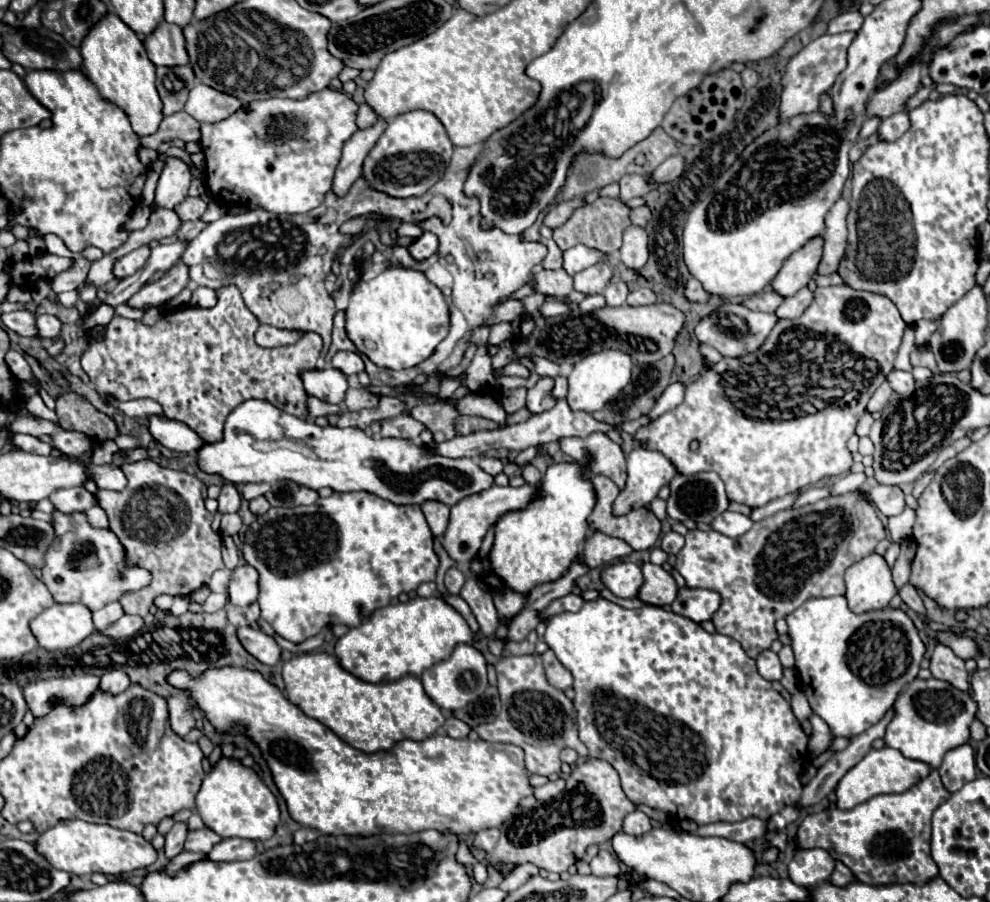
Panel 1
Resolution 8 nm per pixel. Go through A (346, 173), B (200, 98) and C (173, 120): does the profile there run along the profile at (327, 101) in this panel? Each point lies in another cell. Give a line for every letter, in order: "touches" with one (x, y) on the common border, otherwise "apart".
A: touches (340, 158)
B: touches (223, 118)
C: touches (199, 133)

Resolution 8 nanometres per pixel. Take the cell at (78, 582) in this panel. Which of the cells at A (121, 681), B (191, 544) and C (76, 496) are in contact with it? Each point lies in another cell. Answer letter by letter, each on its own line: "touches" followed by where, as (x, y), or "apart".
A: apart
B: touches (130, 566)
C: touches (68, 514)

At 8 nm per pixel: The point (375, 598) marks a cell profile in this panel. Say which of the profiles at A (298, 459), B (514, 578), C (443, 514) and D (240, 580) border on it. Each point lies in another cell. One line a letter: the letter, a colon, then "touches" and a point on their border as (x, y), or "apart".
A: touches (378, 497)
B: apart
C: touches (426, 521)
D: touches (259, 577)

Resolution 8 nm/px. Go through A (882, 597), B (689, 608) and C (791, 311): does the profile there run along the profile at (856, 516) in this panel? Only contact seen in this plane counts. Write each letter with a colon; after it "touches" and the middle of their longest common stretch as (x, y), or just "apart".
A: touches (850, 566)
B: touches (711, 590)
C: apart

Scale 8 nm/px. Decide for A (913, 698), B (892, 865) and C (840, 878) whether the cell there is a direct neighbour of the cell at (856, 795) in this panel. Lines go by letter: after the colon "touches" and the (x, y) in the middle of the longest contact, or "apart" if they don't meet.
A: touches (910, 758)
B: touches (883, 794)
C: apart

